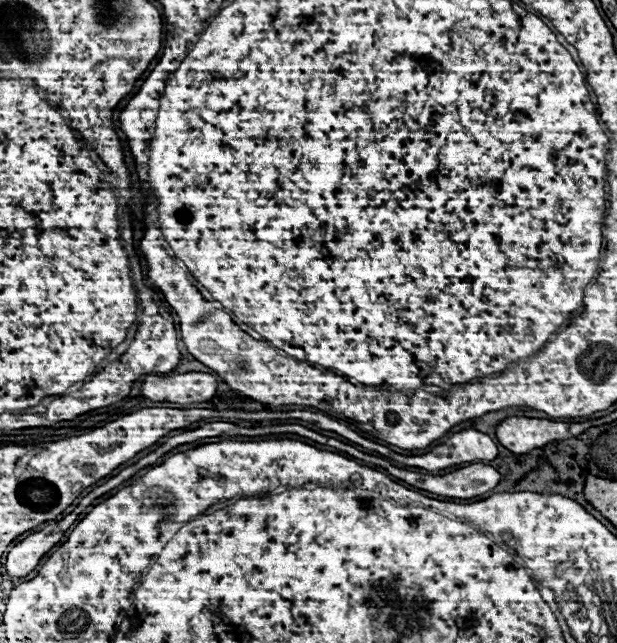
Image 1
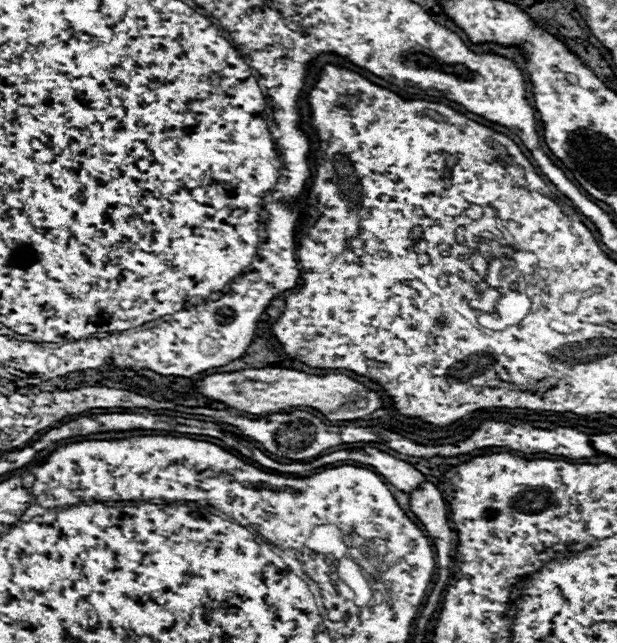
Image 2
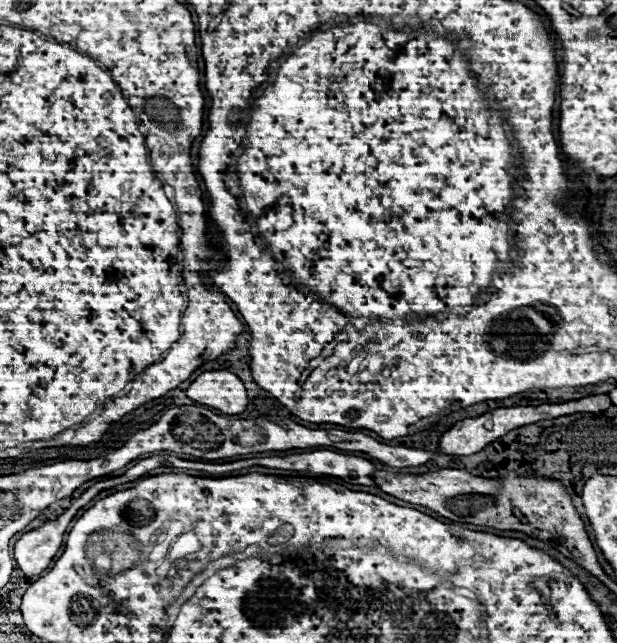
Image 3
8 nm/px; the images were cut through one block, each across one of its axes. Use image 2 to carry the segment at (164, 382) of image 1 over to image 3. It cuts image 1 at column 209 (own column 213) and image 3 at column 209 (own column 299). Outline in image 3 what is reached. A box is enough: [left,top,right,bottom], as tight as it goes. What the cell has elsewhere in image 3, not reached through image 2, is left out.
[186,370,248,414]

